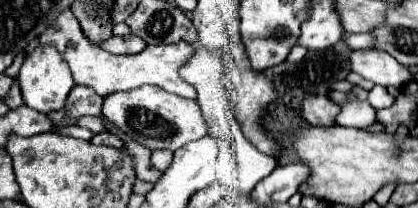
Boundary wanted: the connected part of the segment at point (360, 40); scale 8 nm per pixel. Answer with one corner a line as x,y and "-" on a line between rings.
342,33
342,41
348,43
348,47
352,49
368,49
372,47
374,39
368,35
368,33

